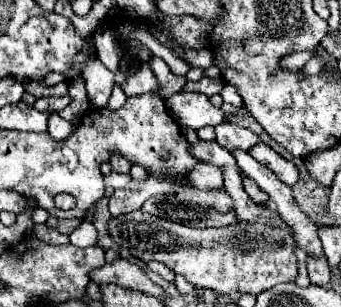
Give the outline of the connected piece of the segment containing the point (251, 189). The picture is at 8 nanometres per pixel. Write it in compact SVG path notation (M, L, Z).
M241 174L243 188L246 193L254 200L254 202L262 203L268 206L270 209L275 208L275 204L271 201L268 194L265 193L259 186L247 176Z

